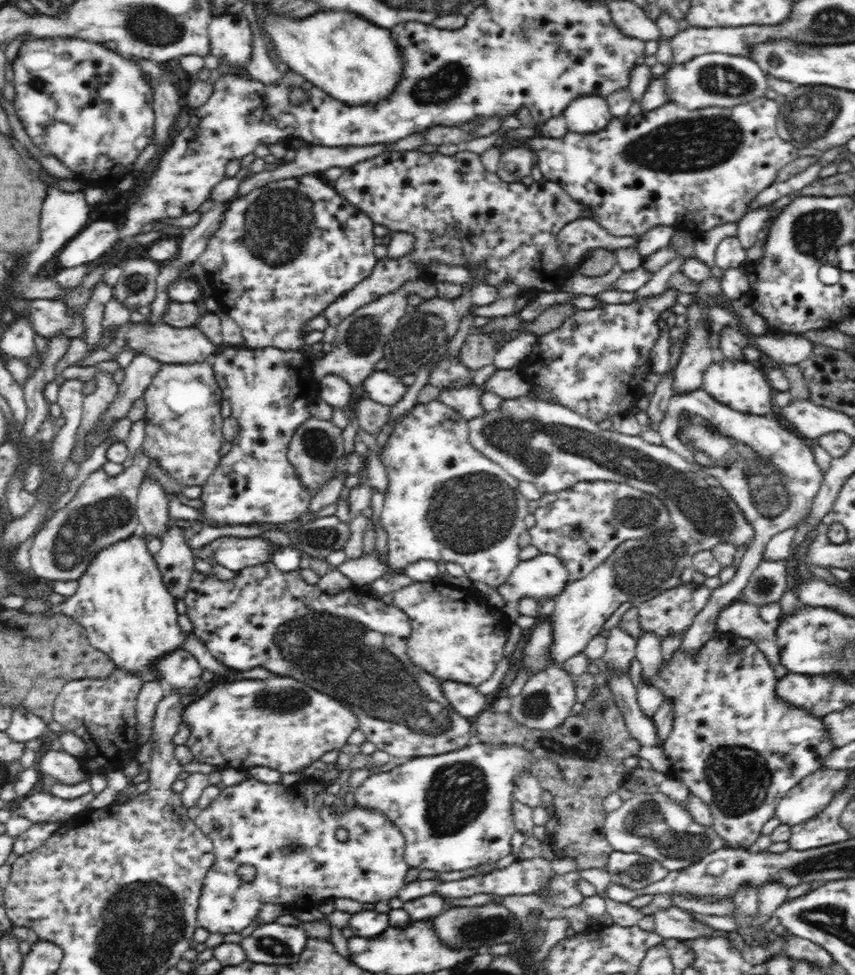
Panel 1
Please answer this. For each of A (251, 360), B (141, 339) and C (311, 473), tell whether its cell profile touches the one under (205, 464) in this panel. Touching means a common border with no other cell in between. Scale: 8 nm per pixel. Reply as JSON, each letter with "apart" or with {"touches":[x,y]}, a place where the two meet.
{"A":{"touches":[216,380]},"B":{"touches":[188,362]},"C":"apart"}

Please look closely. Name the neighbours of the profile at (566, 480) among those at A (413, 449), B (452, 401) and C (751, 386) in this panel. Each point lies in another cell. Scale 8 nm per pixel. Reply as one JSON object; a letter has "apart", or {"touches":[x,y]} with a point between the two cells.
{"A":{"touches":[487,457]},"B":{"touches":[476,418]},"C":"apart"}

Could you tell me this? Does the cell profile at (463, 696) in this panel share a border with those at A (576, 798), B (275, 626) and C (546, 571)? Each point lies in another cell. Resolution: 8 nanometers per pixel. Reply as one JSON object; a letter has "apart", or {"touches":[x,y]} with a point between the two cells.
{"A":{"touches":[479,712]},"B":{"touches":[452,705]},"C":"apart"}

